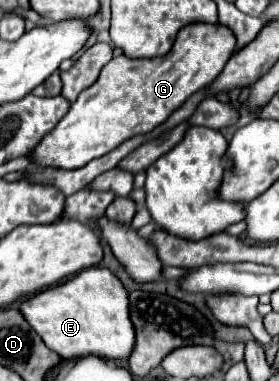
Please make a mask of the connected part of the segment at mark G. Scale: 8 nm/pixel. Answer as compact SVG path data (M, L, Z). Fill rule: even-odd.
M198 22L184 26L172 50L160 58L114 58L102 68L98 80L80 92L54 132L44 138L44 144L32 150L34 162L40 166L78 168L114 150L124 140L154 130L194 92L206 88L222 72L234 50L236 36L228 26Z

